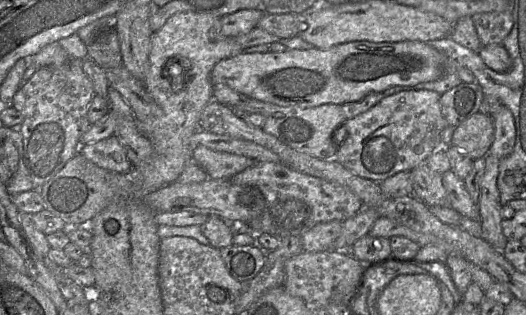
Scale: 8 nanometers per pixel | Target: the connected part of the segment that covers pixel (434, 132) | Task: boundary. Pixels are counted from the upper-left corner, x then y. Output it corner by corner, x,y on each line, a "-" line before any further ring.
431,90
397,92
393,95
383,98
378,104
370,108
368,111
352,119
347,119
344,122
343,126
339,130
337,129
337,132
334,133
336,134
336,147
337,147
335,159
347,170
349,170
352,174
359,176
361,178
372,180
376,183
382,183
389,177
392,177
393,175
399,172
412,171
427,157
429,157
433,152
435,152
441,147
442,132
447,126
449,126
449,124
442,116
439,99
440,95
437,92

